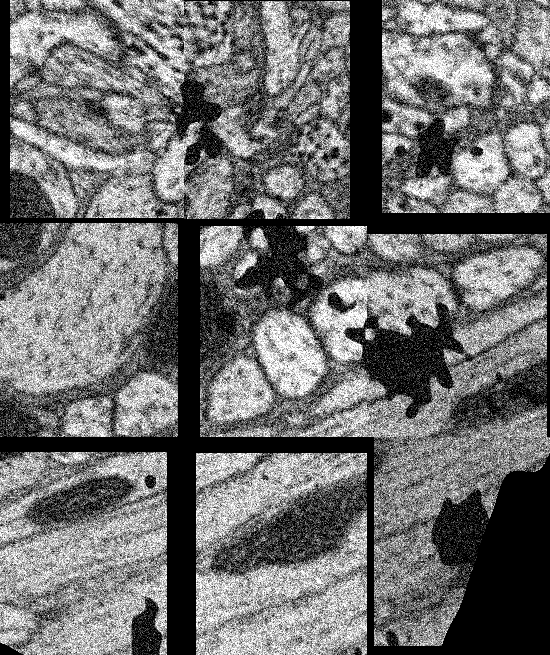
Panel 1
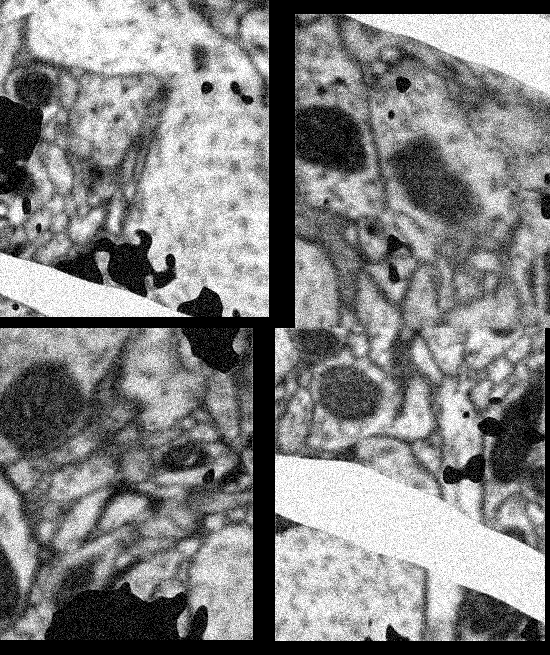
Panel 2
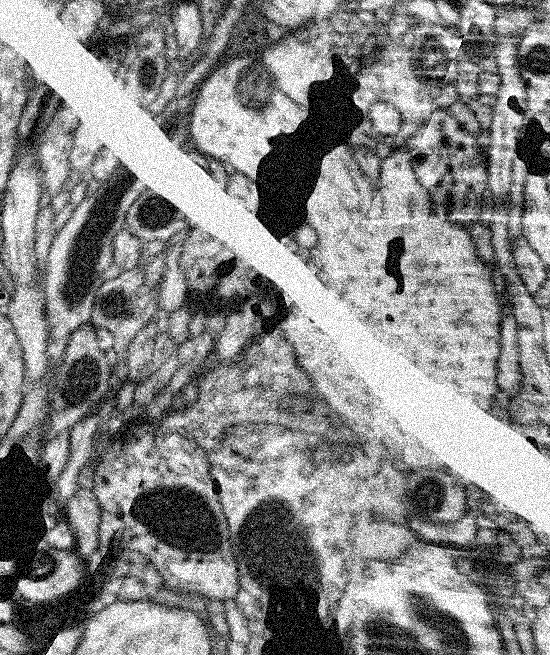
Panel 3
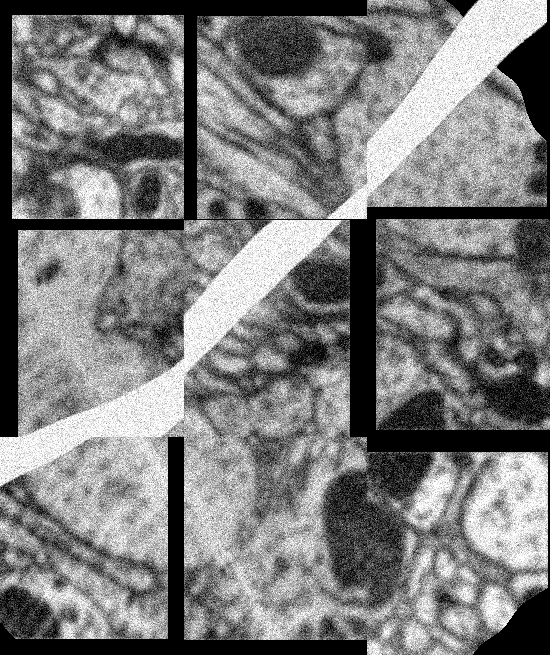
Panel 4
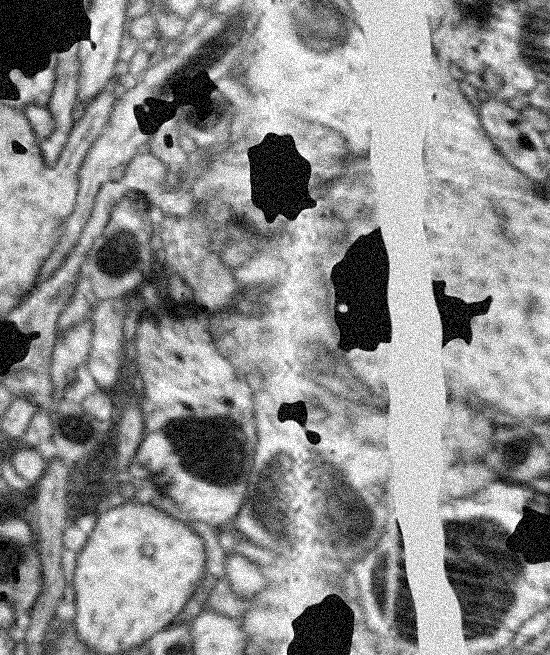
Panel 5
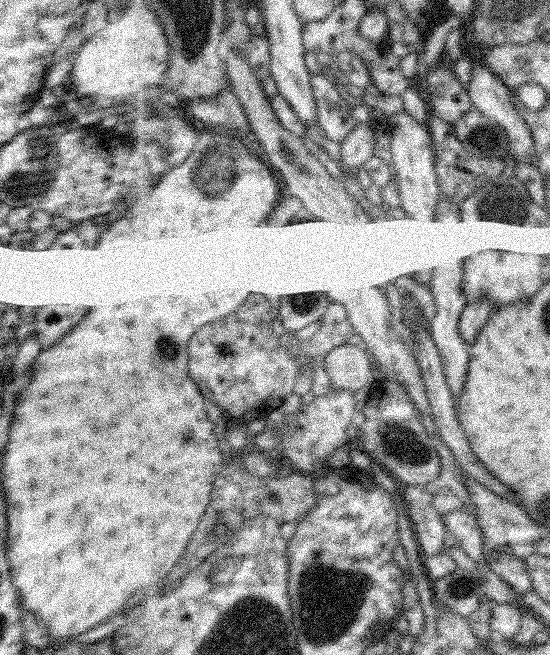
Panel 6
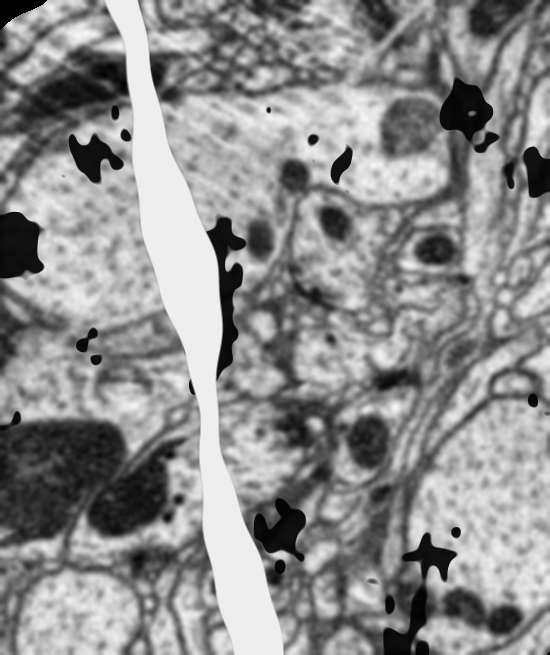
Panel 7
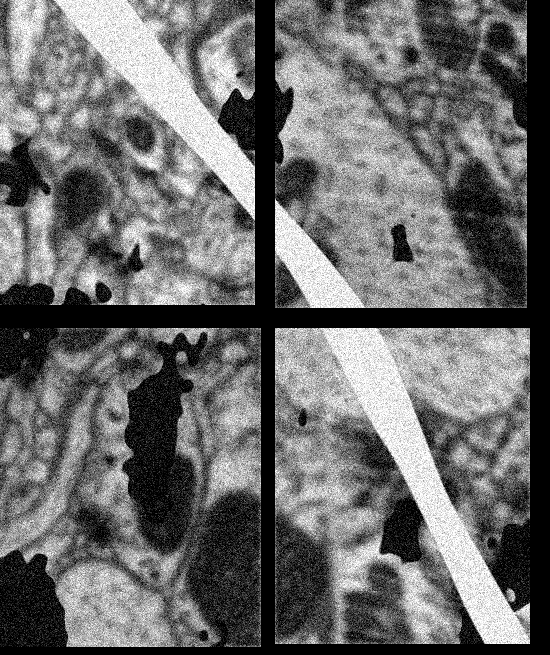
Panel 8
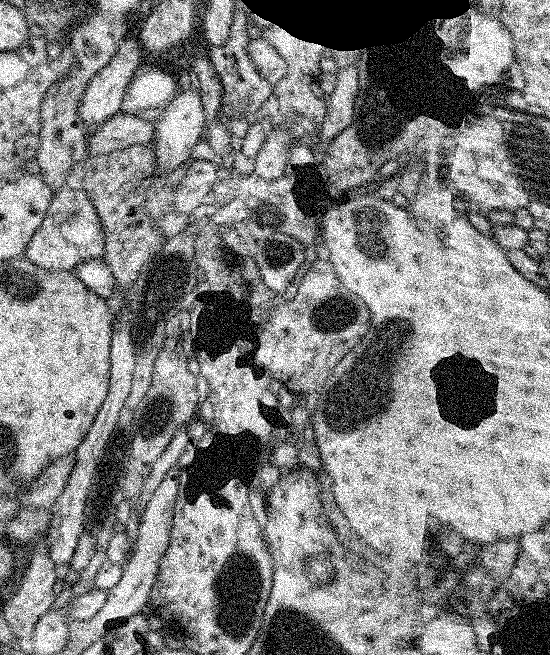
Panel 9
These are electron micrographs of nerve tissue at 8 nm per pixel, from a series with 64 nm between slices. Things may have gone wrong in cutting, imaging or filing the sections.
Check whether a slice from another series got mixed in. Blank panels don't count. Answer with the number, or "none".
1

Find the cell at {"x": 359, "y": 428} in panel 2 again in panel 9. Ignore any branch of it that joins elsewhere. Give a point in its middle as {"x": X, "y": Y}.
{"x": 70, "y": 233}

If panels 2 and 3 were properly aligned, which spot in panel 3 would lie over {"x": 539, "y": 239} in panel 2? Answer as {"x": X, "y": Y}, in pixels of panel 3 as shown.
{"x": 360, "y": 612}

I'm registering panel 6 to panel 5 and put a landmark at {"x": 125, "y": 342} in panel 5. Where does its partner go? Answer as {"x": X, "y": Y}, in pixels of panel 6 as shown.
{"x": 405, "y": 512}

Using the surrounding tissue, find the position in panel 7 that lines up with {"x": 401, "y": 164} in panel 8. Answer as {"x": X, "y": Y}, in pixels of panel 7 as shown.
{"x": 223, "y": 105}

